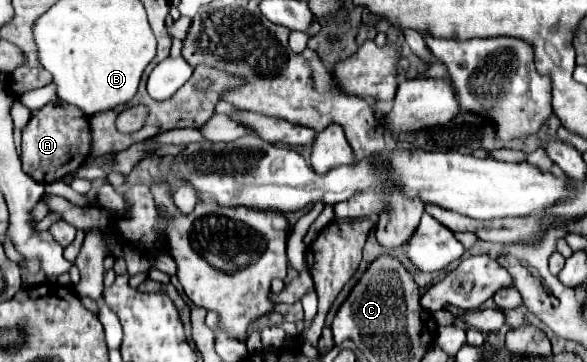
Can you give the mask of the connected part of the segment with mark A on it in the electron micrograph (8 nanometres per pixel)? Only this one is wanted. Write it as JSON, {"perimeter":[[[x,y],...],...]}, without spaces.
{"perimeter":[[[61,102],[45,104],[41,110],[31,114],[31,120],[23,128],[23,144],[21,144],[21,160],[23,172],[37,182],[49,184],[63,180],[67,174],[75,174],[87,160],[91,152],[91,130],[89,118],[73,108],[73,118],[65,114],[63,108],[69,108]]]}

